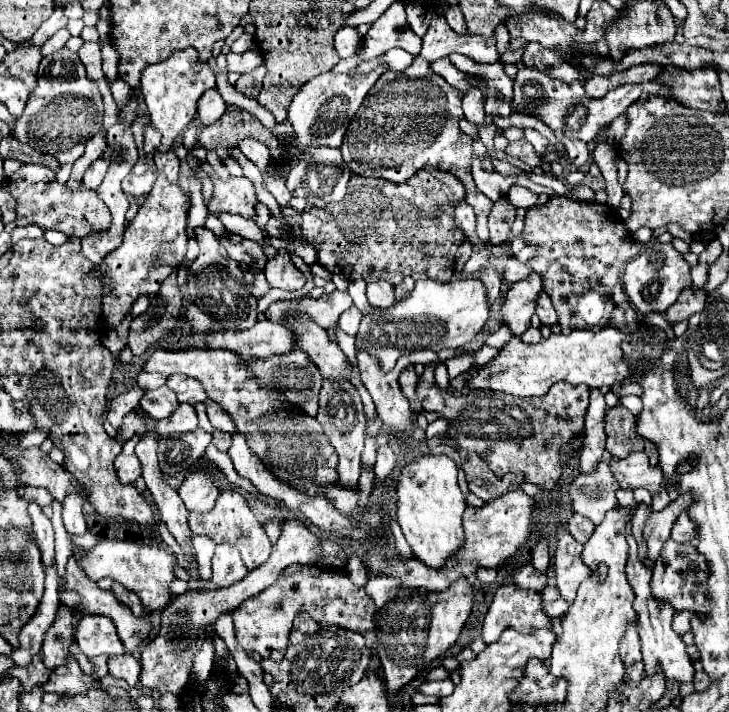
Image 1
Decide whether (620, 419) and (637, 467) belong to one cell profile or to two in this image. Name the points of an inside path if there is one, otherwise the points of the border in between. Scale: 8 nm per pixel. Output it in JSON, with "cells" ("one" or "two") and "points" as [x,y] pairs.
{"cells":"two","points":[[608,457],[624,459],[627,458],[630,454],[632,454],[632,452],[638,451],[643,452],[648,457],[649,463],[653,467],[659,467]]}

